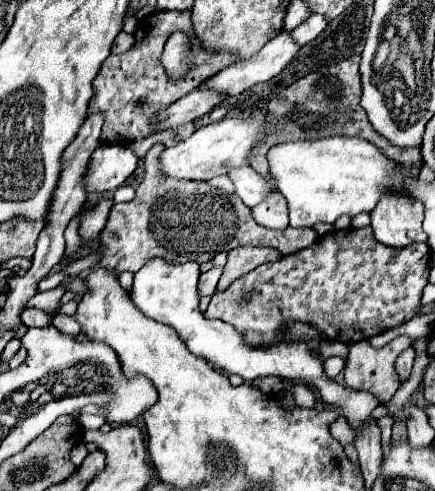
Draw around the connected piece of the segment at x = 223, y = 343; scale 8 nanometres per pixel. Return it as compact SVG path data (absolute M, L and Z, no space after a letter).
M151 259L145 263L141 271L135 273L135 283L131 289L131 301L143 315L149 319L155 319L163 325L175 327L179 337L187 343L187 347L207 359L213 367L223 369L225 373L235 373L241 375L247 383L265 377L265 375L277 375L283 379L295 379L303 381L311 387L317 389L321 399L325 403L333 403L343 407L345 417L351 425L363 423L367 415L379 405L379 401L365 391L349 391L343 385L337 385L331 381L325 371L323 371L323 359L319 357L319 349L311 343L305 341L295 341L295 343L273 343L265 347L251 347L245 343L241 333L235 331L235 327L225 325L223 321L211 321L205 319L203 313L199 311L199 295L197 295L197 279L199 279L199 263L167 263L165 259Z

